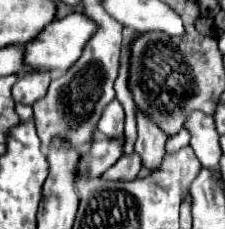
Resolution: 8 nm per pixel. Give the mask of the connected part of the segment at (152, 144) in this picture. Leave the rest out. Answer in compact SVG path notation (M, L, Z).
M136 108L136 124L138 124L138 138L134 144L134 150L142 156L142 162L148 170L156 170L166 154L164 144L168 140L168 136L160 130L160 126L156 126L154 118L150 118L150 114L142 112Z

